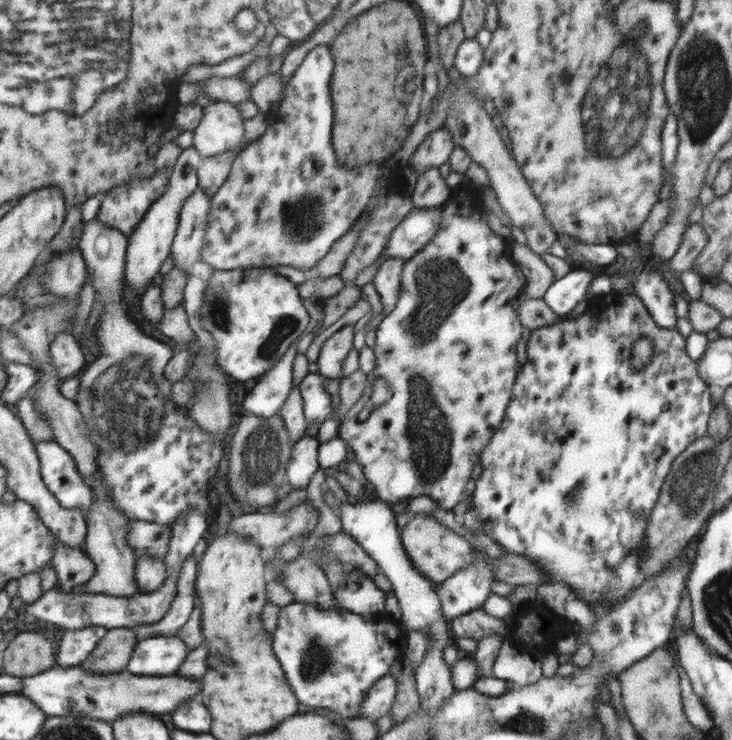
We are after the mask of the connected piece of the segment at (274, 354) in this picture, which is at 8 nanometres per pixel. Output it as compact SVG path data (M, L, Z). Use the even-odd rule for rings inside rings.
M239 267L233 270L215 269L207 288L203 311L203 327L211 331L211 335L219 343L218 364L222 365L236 380L247 382L265 375L275 364L278 364L289 350L295 339L303 334L309 326L311 316L303 306L297 284L287 277L274 273L269 267Z

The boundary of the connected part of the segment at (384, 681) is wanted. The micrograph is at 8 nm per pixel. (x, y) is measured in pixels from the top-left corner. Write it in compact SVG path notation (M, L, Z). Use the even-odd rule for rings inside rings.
M385 674L371 686L370 690L367 690L358 717L374 721L385 716L393 704L393 696L395 696L395 680L393 676Z

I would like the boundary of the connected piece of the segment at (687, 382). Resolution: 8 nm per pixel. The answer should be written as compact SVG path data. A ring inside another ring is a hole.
M611 291L608 297L599 297L576 318L557 320L549 326L531 329L526 342L525 362L519 368L515 383L515 400L511 400L511 408L507 408L507 420L501 419L503 428L491 435L491 444L483 447L483 460L479 460L481 473L474 481L470 500L470 508L475 510L477 520L483 524L487 535L507 553L525 556L530 562L540 567L544 573L545 583L565 584L570 591L579 595L583 603L599 604L615 607L632 592L633 582L640 573L639 550L643 546L647 518L651 508L659 496L659 490L671 462L677 454L681 454L694 440L701 438L707 430L707 420L711 412L711 396L707 394L706 381L702 379L697 365L687 356L683 337L673 328L659 328L637 296L627 296ZM637 338L649 338L653 342L653 353L648 364L634 368L631 361L631 348Z

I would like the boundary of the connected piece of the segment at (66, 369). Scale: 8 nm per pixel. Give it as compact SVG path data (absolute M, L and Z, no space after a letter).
M61 332L51 343L51 360L59 378L78 376L90 363L91 357L82 348L75 336Z

